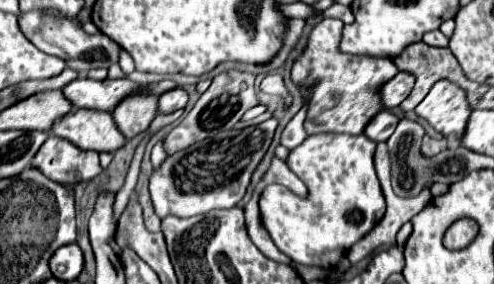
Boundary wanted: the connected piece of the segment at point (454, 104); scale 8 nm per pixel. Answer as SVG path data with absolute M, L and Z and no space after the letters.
M438 81L424 101L414 109L442 135L462 135L470 117L466 91L450 81Z

